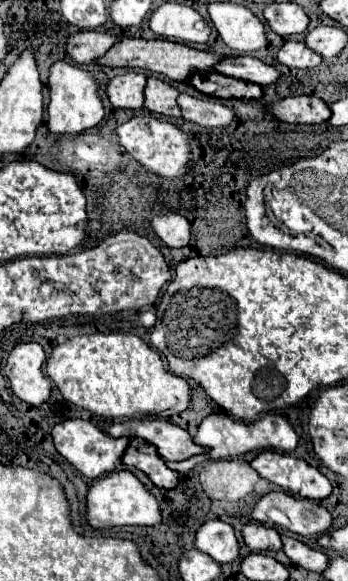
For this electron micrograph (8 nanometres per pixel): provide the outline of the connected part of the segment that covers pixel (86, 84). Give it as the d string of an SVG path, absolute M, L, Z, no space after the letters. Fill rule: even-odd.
M56 61L50 67L48 77L50 103L48 103L48 127L52 133L84 133L90 127L96 127L104 117L104 105L98 95L98 81L88 71L66 63Z

